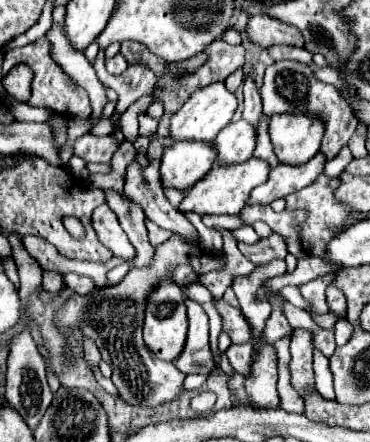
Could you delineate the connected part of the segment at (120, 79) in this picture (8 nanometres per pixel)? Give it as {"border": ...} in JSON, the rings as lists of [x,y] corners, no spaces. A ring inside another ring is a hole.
{"border":[[[99,49],[98,56],[94,61],[93,67],[102,84],[110,86],[118,94],[116,110],[114,114],[124,114],[126,108],[138,100],[144,94],[150,94],[154,88],[154,74],[146,66],[128,66],[128,70],[122,76],[113,76],[109,74],[105,67],[105,54]],[[102,58],[102,60],[100,60]]]}

